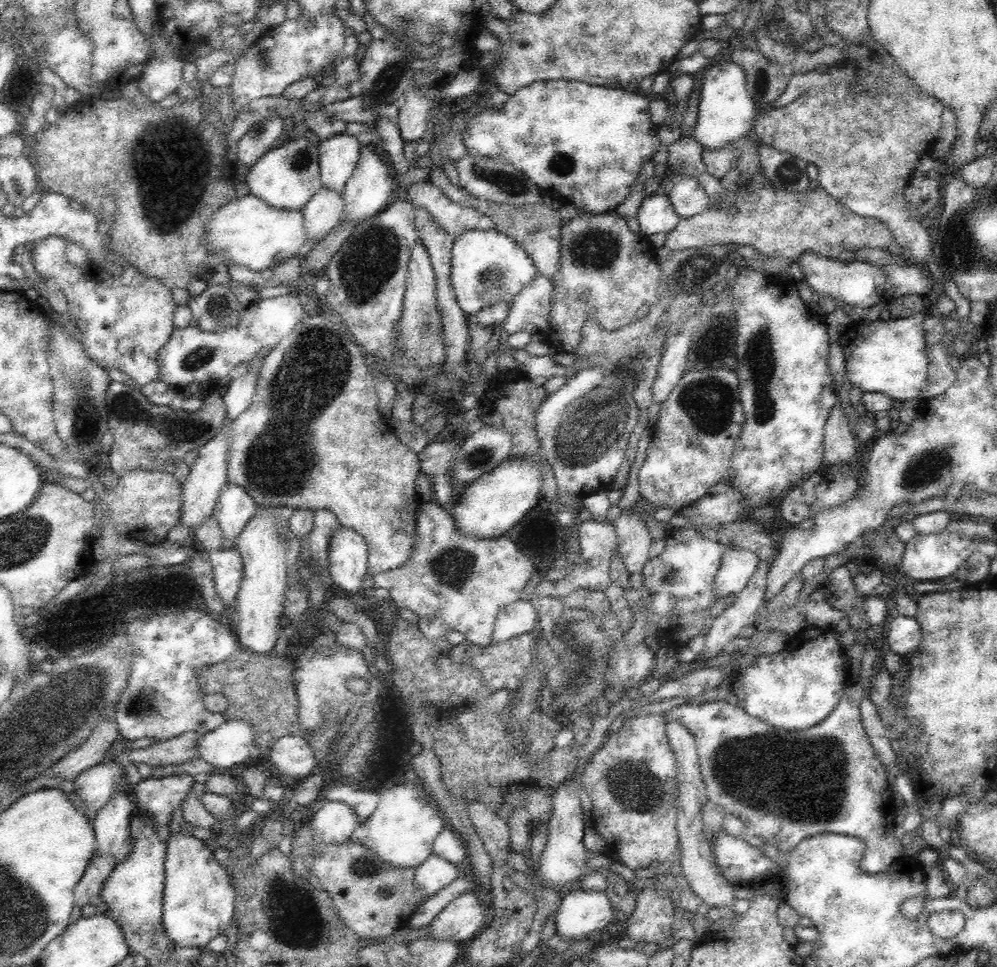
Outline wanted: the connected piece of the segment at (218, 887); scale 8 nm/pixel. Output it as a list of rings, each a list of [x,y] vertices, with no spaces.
[[[183,830],[167,840],[163,925],[166,936],[175,946],[206,946],[236,919],[237,896],[227,866],[218,863],[213,849],[206,843]]]

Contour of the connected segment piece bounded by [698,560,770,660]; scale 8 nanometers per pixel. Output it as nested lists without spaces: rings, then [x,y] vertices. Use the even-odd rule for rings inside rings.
[[[759,560],[756,571],[748,584],[738,593],[738,597],[714,619],[712,628],[704,629],[706,642],[699,659],[710,659],[722,653],[722,648],[739,636],[741,629],[755,626],[754,616],[766,602],[766,580],[770,565]]]

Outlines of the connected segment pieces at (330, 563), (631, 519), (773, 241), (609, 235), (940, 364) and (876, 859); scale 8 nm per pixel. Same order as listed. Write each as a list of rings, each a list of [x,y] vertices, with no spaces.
[[[340,526],[329,542],[327,566],[332,583],[338,591],[360,592],[362,578],[367,573],[368,550],[362,535]]]
[[[632,507],[622,511],[622,514],[612,524],[617,533],[617,552],[622,557],[628,573],[643,573],[646,562],[650,560],[649,549],[653,542],[647,524],[633,512]]]
[[[753,135],[745,138],[742,153],[732,162],[732,168],[720,178],[723,186],[721,199],[717,201],[709,198],[706,208],[700,211],[700,214],[680,219],[674,230],[667,234],[665,246],[668,246],[671,251],[677,251],[699,249],[708,245],[748,244],[754,246],[760,254],[781,259],[788,258],[798,263],[798,258],[807,251],[822,257],[838,259],[843,258],[843,250],[854,253],[863,247],[888,250],[888,246],[895,243],[892,230],[880,219],[853,213],[820,185],[814,189],[808,187],[802,192],[776,190],[762,170],[760,145],[761,143]]]
[[[578,212],[561,230],[560,268],[551,280],[552,304],[548,312],[548,329],[542,333],[542,340],[553,346],[554,353],[572,353],[582,340],[581,330],[588,317],[594,317],[610,332],[634,322],[638,308],[644,304],[652,306],[661,296],[660,274],[662,269],[649,237],[632,232],[626,219],[617,214]]]
[[[933,342],[927,351],[927,376],[926,386],[920,390],[918,399],[931,399],[944,394],[956,380],[956,371],[950,365],[948,354],[942,342]]]
[[[858,683],[847,686],[830,716],[807,729],[772,728],[768,722],[750,716],[740,705],[730,705],[725,700],[709,703],[697,700],[680,704],[668,710],[664,717],[680,722],[690,730],[697,744],[709,804],[719,805],[725,814],[737,816],[744,825],[743,834],[747,839],[760,836],[762,842],[786,852],[812,834],[847,834],[865,842],[861,870],[878,874],[886,872],[890,864],[903,855],[903,845],[891,834],[896,826],[896,806],[888,783],[888,772],[876,757],[862,727],[860,705],[865,691],[866,687]]]

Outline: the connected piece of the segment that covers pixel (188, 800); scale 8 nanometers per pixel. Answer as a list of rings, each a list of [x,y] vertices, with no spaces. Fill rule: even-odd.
[[[195,782],[181,802],[182,814],[188,825],[200,826],[200,828],[215,831],[219,819],[206,811],[204,804],[200,801],[205,792],[207,792],[207,786]]]

